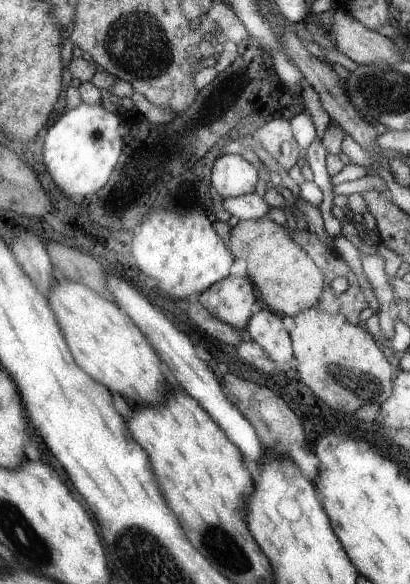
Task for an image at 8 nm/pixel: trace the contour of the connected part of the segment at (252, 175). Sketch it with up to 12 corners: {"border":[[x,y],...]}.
{"border":[[239,154],[214,166],[216,192],[254,193],[258,170]]}

